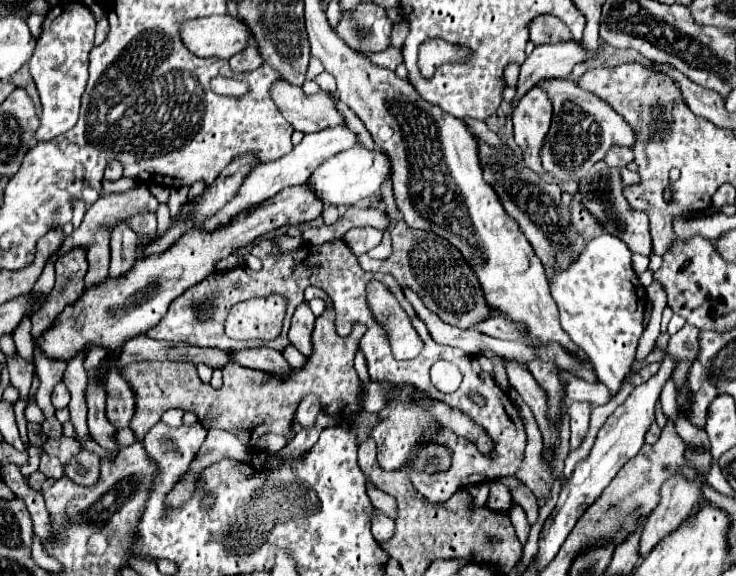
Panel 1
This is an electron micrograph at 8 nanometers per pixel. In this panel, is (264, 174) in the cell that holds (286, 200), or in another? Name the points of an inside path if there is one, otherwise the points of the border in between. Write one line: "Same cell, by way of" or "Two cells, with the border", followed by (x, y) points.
Two cells, with the border (232, 221), (241, 211), (252, 209), (254, 206), (268, 201), (276, 194), (279, 194), (280, 190), (309, 181)

